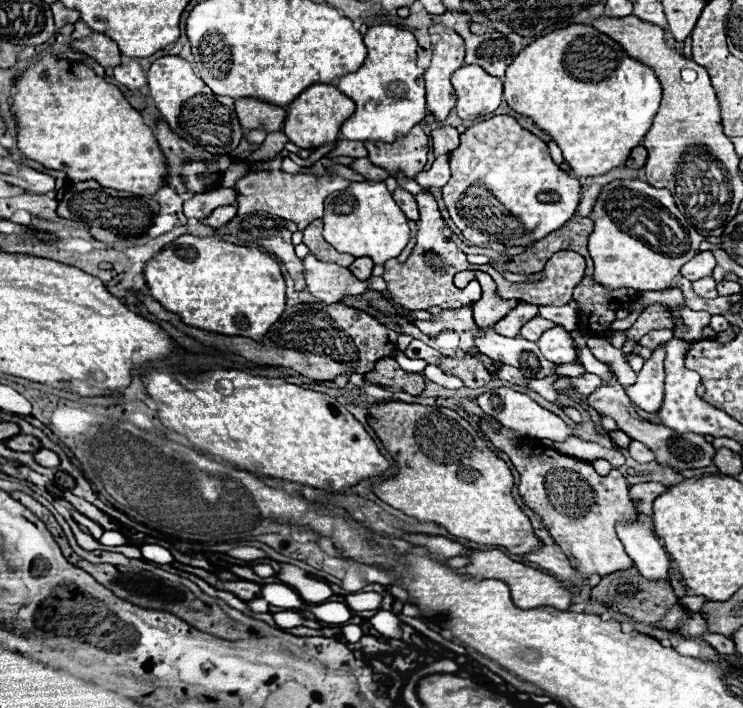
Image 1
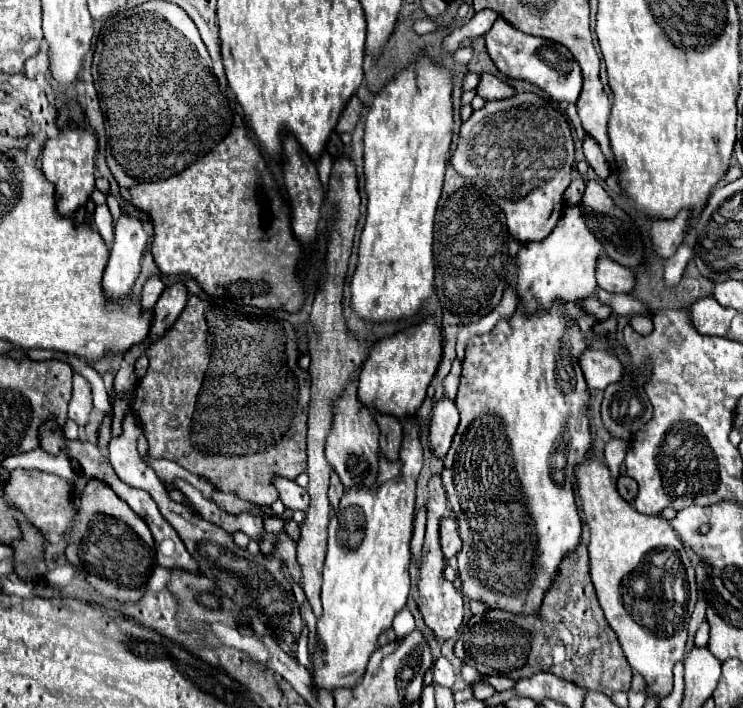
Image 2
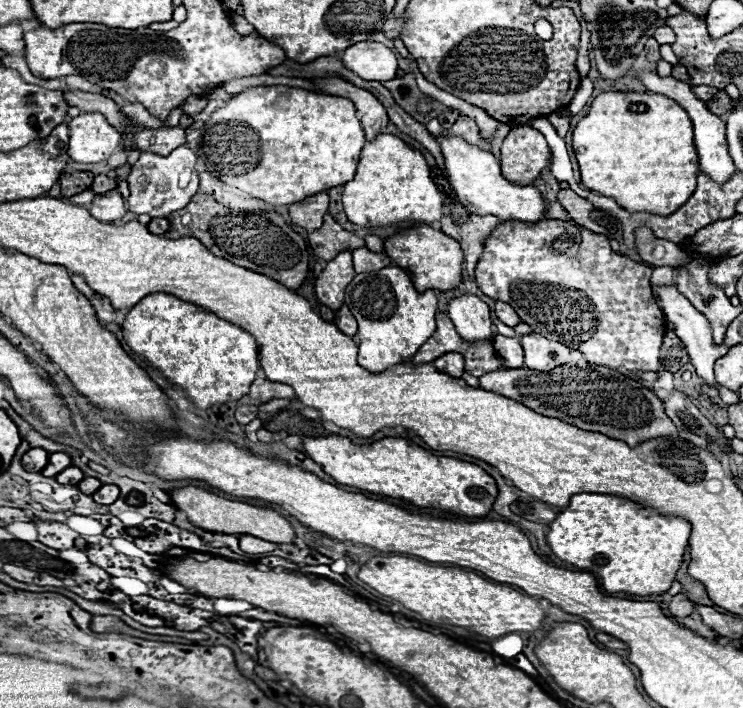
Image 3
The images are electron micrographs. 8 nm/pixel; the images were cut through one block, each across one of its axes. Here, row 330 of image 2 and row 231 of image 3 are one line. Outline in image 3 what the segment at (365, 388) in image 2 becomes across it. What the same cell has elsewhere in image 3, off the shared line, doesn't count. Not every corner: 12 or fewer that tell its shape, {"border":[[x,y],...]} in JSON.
{"border":[[428,224],[384,238],[418,292],[454,290],[460,242]]}

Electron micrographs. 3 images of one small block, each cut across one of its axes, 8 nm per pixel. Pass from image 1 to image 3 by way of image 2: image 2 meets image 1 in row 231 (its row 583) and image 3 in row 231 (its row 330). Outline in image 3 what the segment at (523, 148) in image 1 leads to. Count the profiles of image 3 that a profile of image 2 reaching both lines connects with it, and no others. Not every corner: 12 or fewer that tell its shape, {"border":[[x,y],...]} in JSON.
{"border":[[502,222],[486,296],[590,364],[658,372],[652,270],[604,234]]}

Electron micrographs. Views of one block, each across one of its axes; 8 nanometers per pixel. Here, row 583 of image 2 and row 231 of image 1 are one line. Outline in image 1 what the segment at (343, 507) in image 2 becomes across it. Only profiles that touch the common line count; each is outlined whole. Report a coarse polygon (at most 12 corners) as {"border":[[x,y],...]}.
{"border":[[384,182],[326,198],[324,240],[374,264],[410,240]]}

